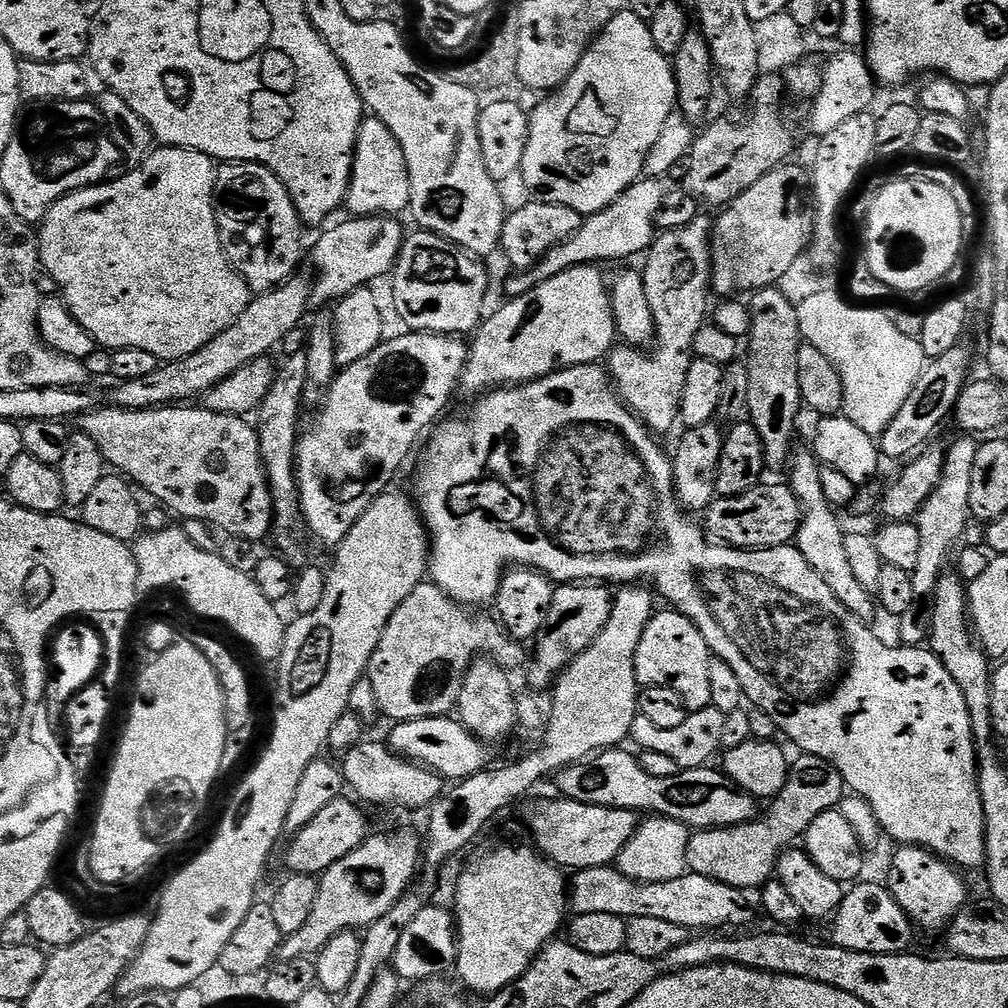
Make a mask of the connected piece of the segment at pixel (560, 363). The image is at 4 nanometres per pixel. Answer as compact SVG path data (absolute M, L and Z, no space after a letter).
M579 264L526 294L511 297L504 302L508 304L492 317L489 315L471 337L459 391L487 394L505 386L527 384L564 368L603 361L618 337L610 284L598 269L591 264Z

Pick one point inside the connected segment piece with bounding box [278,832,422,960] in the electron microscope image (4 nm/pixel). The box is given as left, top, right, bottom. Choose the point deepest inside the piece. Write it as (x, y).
(356, 891)

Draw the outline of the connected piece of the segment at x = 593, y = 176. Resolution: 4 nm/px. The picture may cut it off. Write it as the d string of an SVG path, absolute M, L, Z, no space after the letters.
M630 10L619 12L614 18L610 18L604 31L584 51L584 57L578 62L576 69L564 79L563 84L551 94L545 95L541 99L540 105L531 112L528 121L526 154L522 154L522 166L518 173L519 179L524 179L525 186L533 192L531 195L535 199L547 204L570 206L570 210L574 210L582 218L592 216L598 210L606 210L606 206L610 206L610 202L617 200L631 184L641 179L646 154L650 154L654 142L658 142L658 134L662 134L662 126L666 126L666 118L670 118L670 114L677 111L677 108L676 76L672 72L672 61L662 54L662 50L658 50L658 46L654 46L649 21L638 18L638 14L634 14Z

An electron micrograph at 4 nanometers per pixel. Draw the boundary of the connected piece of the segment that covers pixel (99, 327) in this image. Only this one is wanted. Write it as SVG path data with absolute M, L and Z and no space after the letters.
M157 147L148 153L146 159L135 165L133 172L120 176L117 180L109 179L91 185L87 188L79 188L76 192L70 192L60 201L52 205L44 216L38 228L38 243L40 245L40 263L43 271L52 275L52 280L57 284L59 291L68 304L70 314L96 339L97 345L104 350L117 348L137 348L138 350L150 350L162 362L181 360L206 346L210 338L222 334L231 324L239 318L242 310L246 310L250 299L250 289L243 276L232 267L228 255L220 241L220 228L216 224L216 170L218 164L212 157L204 152L190 150L189 148Z

